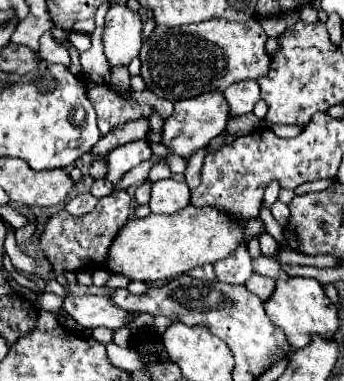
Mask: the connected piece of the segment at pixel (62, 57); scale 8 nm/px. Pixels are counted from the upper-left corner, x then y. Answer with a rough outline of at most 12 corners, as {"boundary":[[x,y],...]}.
{"boundary":[[52,32],[40,38],[40,56],[48,62],[70,66],[68,50]]}

